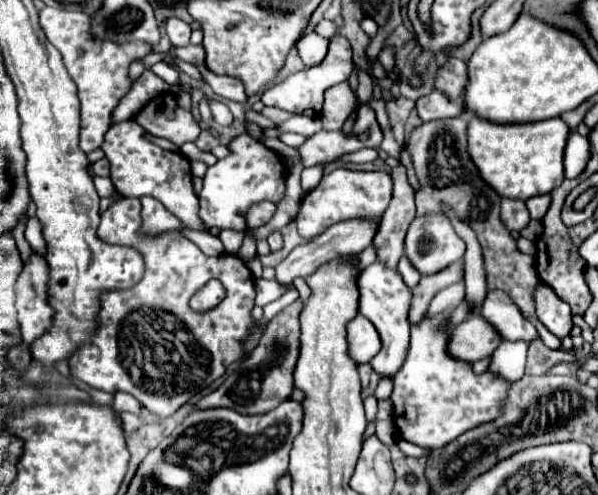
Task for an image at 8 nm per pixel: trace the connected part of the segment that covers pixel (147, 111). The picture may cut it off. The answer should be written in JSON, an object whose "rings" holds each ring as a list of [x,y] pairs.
{"rings":[[[171,92],[151,100],[135,116],[135,122],[153,136],[167,138],[177,146],[183,146],[185,142],[195,142],[201,132],[191,112],[185,112]]]}

